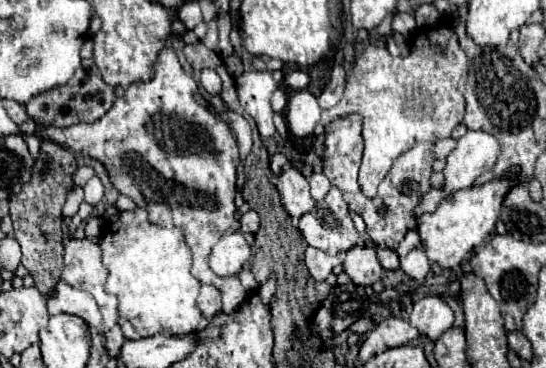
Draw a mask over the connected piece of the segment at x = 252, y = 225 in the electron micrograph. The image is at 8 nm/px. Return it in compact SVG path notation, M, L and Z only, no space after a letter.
M248 211L248 213L244 213L242 217L240 217L240 229L242 229L242 233L256 233L258 231L258 227L260 227L260 223L258 223L260 219L258 219L258 213L256 211Z

